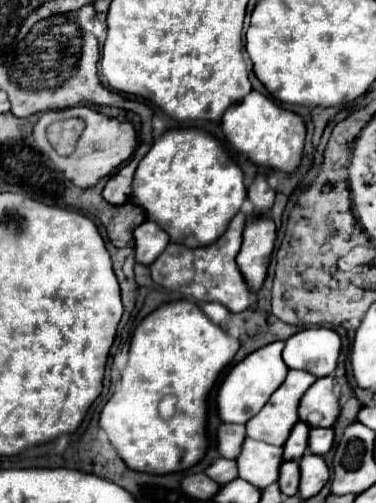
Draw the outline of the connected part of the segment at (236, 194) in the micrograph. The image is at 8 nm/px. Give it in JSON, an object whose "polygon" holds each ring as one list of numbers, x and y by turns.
{"polygon":[[202,128,166,130,140,160,132,190,138,206,168,232,170,242,190,248,218,240,246,198,244,172,234,154]]}

